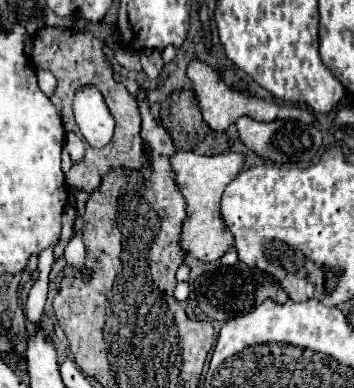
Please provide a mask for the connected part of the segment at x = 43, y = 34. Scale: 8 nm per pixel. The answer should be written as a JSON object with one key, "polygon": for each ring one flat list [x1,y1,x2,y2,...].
{"polygon":[[42,28,36,34,34,52,32,52,32,62,38,64,40,68,48,68,58,80,58,88,50,96,50,100,56,106,58,114,62,116,64,128,72,128,72,132,78,132,78,126,76,126,74,116,72,116,72,100,76,96,76,90,82,88,82,86,96,86,96,90,104,96,104,102,108,104,110,114,114,116,116,130,114,130,112,142,106,144,100,150,86,144,84,158,80,162,76,162,70,168,70,172,66,174,66,182,70,186,82,186,82,190,88,192,88,194,100,188,102,178,110,170,116,170,116,168,140,170,140,168,144,168,144,164,148,164,148,150,144,148,144,140,140,140,142,120,140,120,138,102,126,90,126,86,122,82,114,80,112,68,104,62,104,50,102,48,104,48,102,40,94,38,90,32,78,32,78,30,70,32,70,30,64,30,64,28]]}

